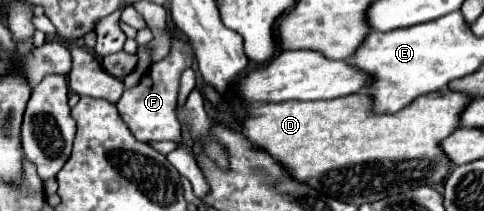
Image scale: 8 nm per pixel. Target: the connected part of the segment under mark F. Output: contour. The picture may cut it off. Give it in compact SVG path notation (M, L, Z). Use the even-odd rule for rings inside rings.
M174 41L170 55L162 59L158 65L154 63L156 69L148 69L140 83L134 89L126 89L122 99L116 103L120 117L138 141L174 141L178 143L178 147L184 147L181 125L176 119L176 97L180 73L192 65L192 59L194 55L190 51L190 43Z

